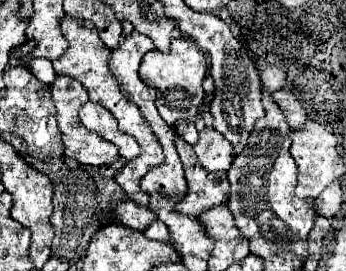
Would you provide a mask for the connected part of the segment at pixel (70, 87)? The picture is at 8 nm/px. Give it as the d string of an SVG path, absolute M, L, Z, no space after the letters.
M58 76L56 82L50 86L52 90L52 100L54 100L54 106L56 106L56 118L58 118L58 128L60 128L60 134L62 134L62 142L64 142L64 156L68 158L74 158L82 164L90 164L90 166L108 166L112 162L116 162L116 158L120 158L118 154L118 148L112 144L112 142L106 142L102 138L98 138L98 134L86 130L78 118L78 110L84 102L88 102L88 92L86 88L70 78L70 76Z

